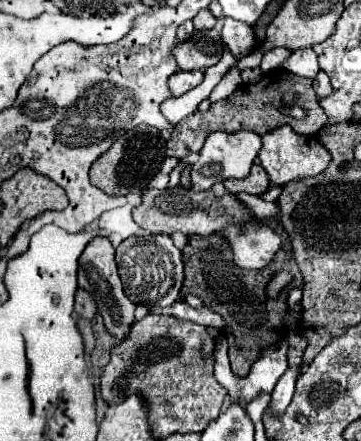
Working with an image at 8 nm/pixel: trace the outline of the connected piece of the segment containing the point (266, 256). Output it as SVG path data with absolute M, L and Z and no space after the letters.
M226 228L222 238L230 244L234 254L234 264L246 270L266 268L278 250L284 248L282 238L270 228L246 228L246 232L238 232L238 228Z

